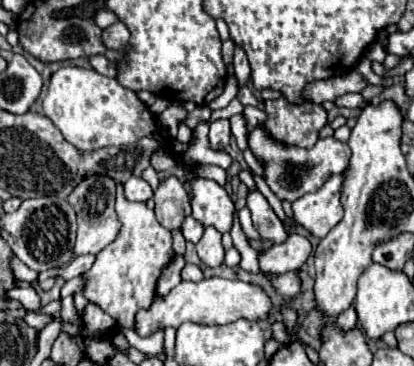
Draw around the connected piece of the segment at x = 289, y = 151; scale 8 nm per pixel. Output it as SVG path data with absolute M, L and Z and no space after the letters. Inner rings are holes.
M258 125L250 133L250 151L254 157L262 163L264 167L264 179L270 187L270 191L280 199L280 201L298 201L306 193L312 193L324 185L324 181L332 175L340 175L346 171L348 161L350 161L350 149L346 143L336 141L334 137L324 137L318 139L314 147L302 149L296 145L286 145L282 141L276 141L264 125Z

